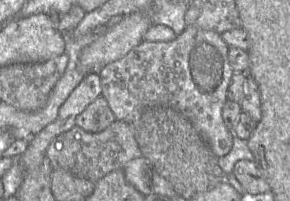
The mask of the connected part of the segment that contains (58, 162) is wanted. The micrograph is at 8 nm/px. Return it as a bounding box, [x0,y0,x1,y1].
[46,120,142,183]

